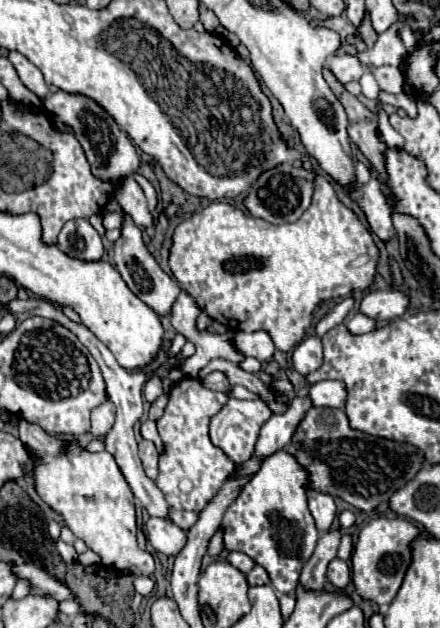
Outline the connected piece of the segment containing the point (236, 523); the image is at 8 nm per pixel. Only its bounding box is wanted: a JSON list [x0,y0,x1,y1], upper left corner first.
[221,449,319,593]

